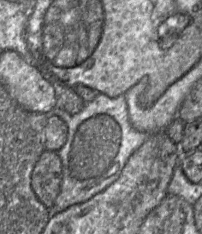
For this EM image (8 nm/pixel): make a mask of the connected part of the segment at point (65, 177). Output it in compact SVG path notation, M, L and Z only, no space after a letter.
M98 94L77 114L71 115L64 110L62 113L55 107L51 115L62 119L68 128L67 140L57 151L62 163L62 181L51 214L82 204L106 189L119 177L129 157L149 136L131 125L124 95L111 98Z

